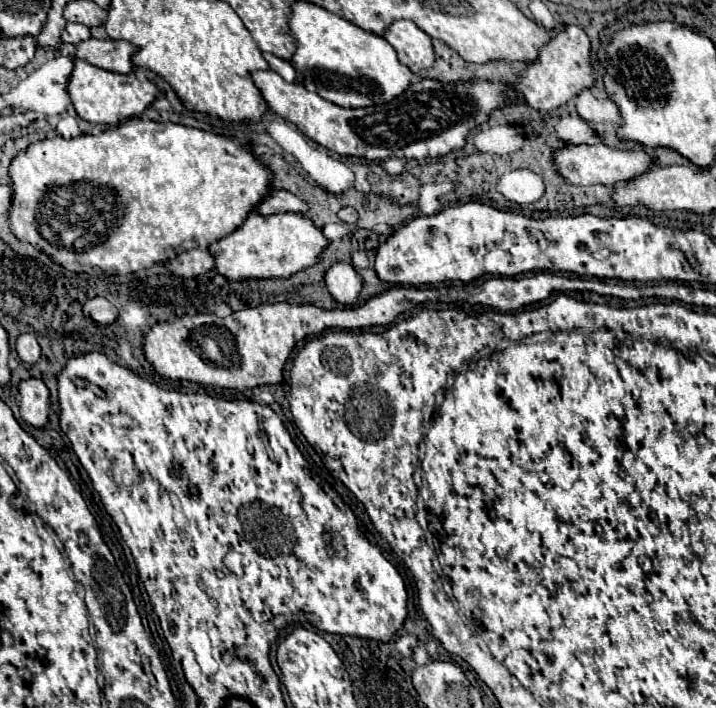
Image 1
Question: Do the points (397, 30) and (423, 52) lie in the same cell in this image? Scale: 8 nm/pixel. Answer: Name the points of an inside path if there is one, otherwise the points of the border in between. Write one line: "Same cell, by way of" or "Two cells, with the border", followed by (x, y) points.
Same cell, by way of (412, 40)

